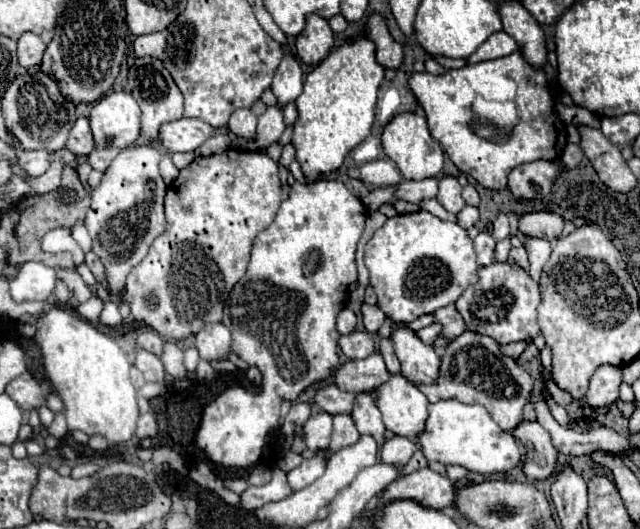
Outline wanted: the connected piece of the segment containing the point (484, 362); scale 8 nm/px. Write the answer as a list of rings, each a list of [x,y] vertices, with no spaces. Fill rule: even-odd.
[[[464,332],[444,348],[440,360],[442,364],[436,382],[414,384],[432,404],[450,398],[462,404],[482,404],[494,422],[502,426],[502,430],[510,432],[516,428],[516,424],[522,420],[522,408],[532,392],[532,378],[516,360],[502,354],[500,346],[490,336]]]

